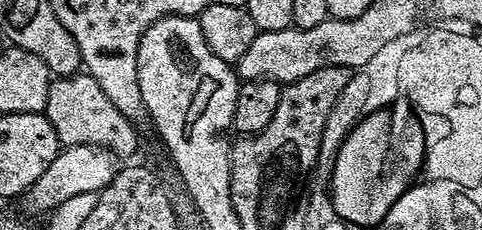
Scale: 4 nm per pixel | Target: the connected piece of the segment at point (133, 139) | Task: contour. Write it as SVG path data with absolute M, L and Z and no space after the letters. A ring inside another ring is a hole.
M79 71L72 77L59 77L51 80L48 87L48 103L45 114L56 131L59 146L99 145L101 149L109 149L118 159L133 158L130 156L138 149L139 130L131 121L124 119L124 115L120 115L120 111L116 111L112 99L108 99L108 95L104 95L100 83L96 83L96 79L92 79L90 74L85 71Z

